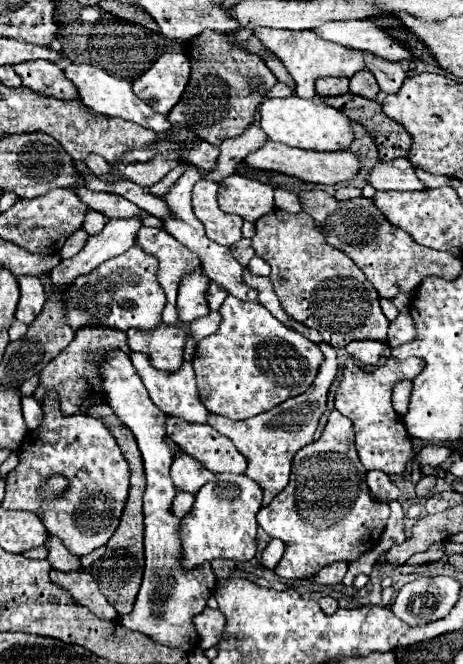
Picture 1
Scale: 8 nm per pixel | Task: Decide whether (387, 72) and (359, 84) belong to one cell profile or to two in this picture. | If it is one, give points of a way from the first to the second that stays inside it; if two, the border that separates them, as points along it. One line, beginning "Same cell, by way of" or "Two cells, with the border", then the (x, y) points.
Two cells, with the border (363, 70), (369, 71), (376, 78), (376, 81), (378, 82), (378, 85), (381, 89), (381, 95)

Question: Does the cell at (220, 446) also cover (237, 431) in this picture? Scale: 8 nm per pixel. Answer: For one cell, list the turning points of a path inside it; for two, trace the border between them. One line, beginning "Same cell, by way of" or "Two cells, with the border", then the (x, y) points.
Two cells, with the border (207, 423), (210, 427), (216, 429), (218, 433), (225, 435), (231, 440), (238, 448), (238, 451), (244, 455), (247, 461), (245, 474)

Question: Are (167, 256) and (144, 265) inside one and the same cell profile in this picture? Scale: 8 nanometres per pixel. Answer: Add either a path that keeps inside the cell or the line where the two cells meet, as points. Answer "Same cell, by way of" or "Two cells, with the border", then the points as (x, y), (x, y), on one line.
Two cells, with the border (135, 244), (141, 247), (144, 253), (158, 260), (158, 283), (164, 289), (166, 296), (166, 306), (162, 313), (161, 322)

